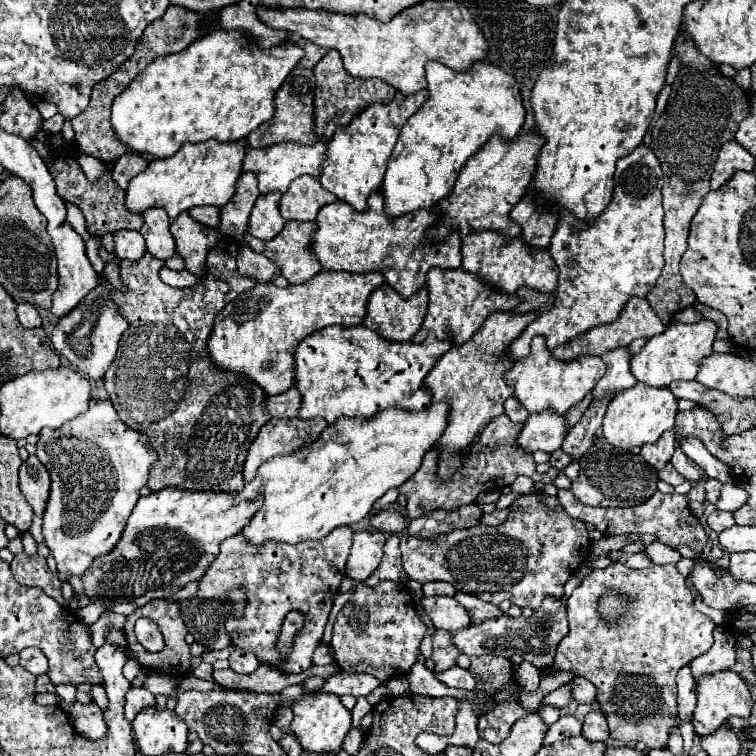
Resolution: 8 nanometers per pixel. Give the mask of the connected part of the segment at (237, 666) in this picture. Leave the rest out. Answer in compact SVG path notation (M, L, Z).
M244 649L232 651L228 661L230 661L230 667L236 673L244 673L244 675L250 675L250 673L254 673L260 667L260 661L256 659L256 655L250 653L250 651L244 651Z

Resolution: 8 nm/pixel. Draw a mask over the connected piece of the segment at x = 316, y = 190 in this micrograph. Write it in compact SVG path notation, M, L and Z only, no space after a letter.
M302 175L292 181L290 189L282 195L280 201L280 213L282 217L296 219L296 221L314 221L318 211L328 205L338 201L338 197L330 191L326 191L316 177Z

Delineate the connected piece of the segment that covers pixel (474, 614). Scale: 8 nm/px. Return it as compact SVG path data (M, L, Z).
M458 591L458 593L456 593L456 601L462 603L464 609L470 613L470 621L472 621L472 625L480 625L480 623L486 621L486 619L494 619L494 617L504 615L502 609L500 609L498 605L484 603L484 601L480 601L478 597L474 597L474 595L470 595L470 593L462 593L462 591Z

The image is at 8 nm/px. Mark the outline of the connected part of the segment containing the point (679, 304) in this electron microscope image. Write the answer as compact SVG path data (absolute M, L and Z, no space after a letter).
M684 35L678 37L676 57L684 63L676 81L672 83L672 95L668 99L666 111L660 115L658 121L650 127L652 135L652 151L656 153L662 171L664 171L664 185L662 185L662 197L664 197L664 229L666 229L666 241L664 241L664 259L666 265L662 269L662 275L658 277L654 289L646 295L650 301L654 313L664 321L664 325L670 325L672 317L696 303L694 291L682 281L680 275L680 259L688 245L688 231L690 221L696 215L698 207L702 205L704 197L710 193L710 173L714 169L714 161L718 155L718 149L724 141L734 139L734 133L738 129L738 123L748 115L748 93L744 93L734 79L722 77L712 61L702 57L694 45L690 45L690 39Z

